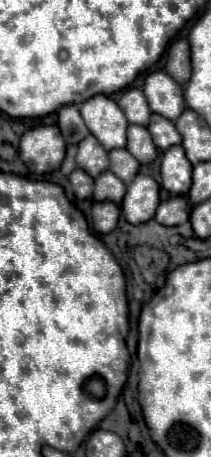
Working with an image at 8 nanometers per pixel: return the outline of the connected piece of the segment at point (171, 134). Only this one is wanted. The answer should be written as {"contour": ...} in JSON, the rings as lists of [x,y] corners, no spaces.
{"contour":[[[153,114],[151,116],[151,122],[149,122],[149,132],[153,136],[153,142],[159,150],[167,150],[175,144],[181,144],[179,140],[179,132],[175,128],[175,124],[171,120],[167,120],[165,116],[159,116],[159,114]]]}

